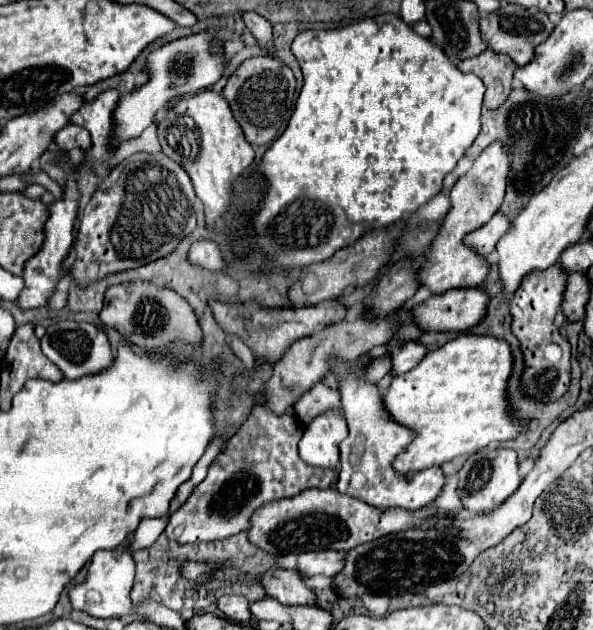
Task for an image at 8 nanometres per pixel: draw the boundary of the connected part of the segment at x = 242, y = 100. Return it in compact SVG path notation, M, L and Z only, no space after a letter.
M253 57L239 65L235 75L223 87L223 97L231 107L233 117L241 125L247 143L269 145L287 127L295 109L295 77L291 69L275 57Z

